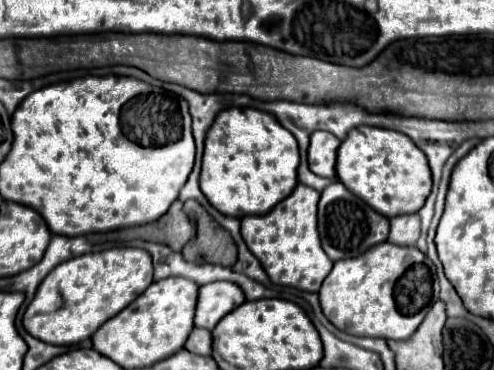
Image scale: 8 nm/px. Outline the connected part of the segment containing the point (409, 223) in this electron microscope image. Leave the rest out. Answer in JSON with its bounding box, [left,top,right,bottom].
[389,215,419,245]

